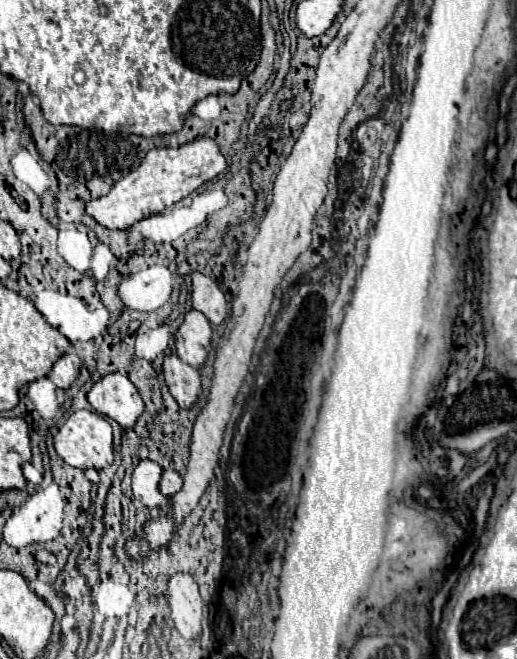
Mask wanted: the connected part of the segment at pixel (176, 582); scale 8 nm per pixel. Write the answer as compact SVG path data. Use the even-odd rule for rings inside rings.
M175 574L169 580L169 606L171 618L179 634L193 642L201 634L201 596L197 582L191 574Z

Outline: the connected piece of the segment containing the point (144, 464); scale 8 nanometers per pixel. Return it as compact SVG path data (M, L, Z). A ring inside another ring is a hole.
M141 460L131 476L133 496L147 508L169 508L171 506L169 496L161 494L159 490L161 474L163 474L163 468L159 464L151 460Z

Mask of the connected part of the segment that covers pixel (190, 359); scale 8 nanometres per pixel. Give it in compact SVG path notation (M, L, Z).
M189 310L175 334L175 348L179 358L193 368L201 368L211 348L211 334L213 330L205 314Z

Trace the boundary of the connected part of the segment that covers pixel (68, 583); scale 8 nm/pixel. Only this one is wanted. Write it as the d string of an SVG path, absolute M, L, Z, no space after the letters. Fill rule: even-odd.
M77 574L69 580L65 580L63 584L63 592L69 596L69 598L81 598L85 592L87 592L87 578L83 574Z

